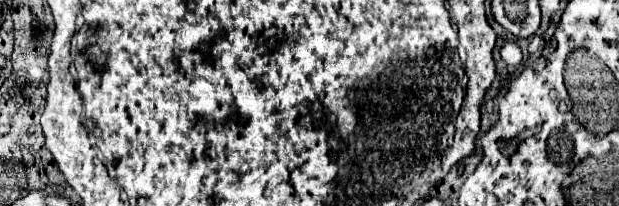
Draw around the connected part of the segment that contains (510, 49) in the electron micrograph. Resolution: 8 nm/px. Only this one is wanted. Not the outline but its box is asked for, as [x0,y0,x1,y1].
[500,41,522,65]

